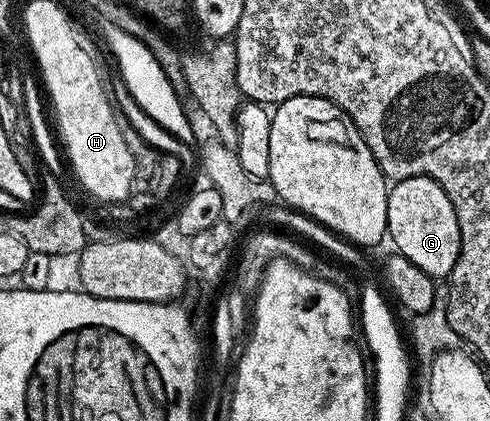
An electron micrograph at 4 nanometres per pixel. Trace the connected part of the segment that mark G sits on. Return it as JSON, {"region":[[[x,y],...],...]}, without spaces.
{"region":[[[425,175],[397,179],[388,192],[387,238],[399,254],[405,255],[422,273],[440,281],[451,275],[460,256],[460,230],[454,205],[446,197],[446,189]]]}

